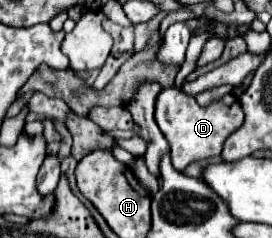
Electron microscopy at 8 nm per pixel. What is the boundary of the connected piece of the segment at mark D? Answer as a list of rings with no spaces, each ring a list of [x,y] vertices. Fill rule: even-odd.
[[[170,86],[164,88],[156,98],[156,124],[170,142],[172,166],[178,172],[184,172],[186,166],[204,158],[216,158],[222,152],[224,140],[244,122],[244,112],[236,96],[228,94],[220,102],[214,102],[206,108],[198,106],[196,98],[186,96],[182,90]]]

